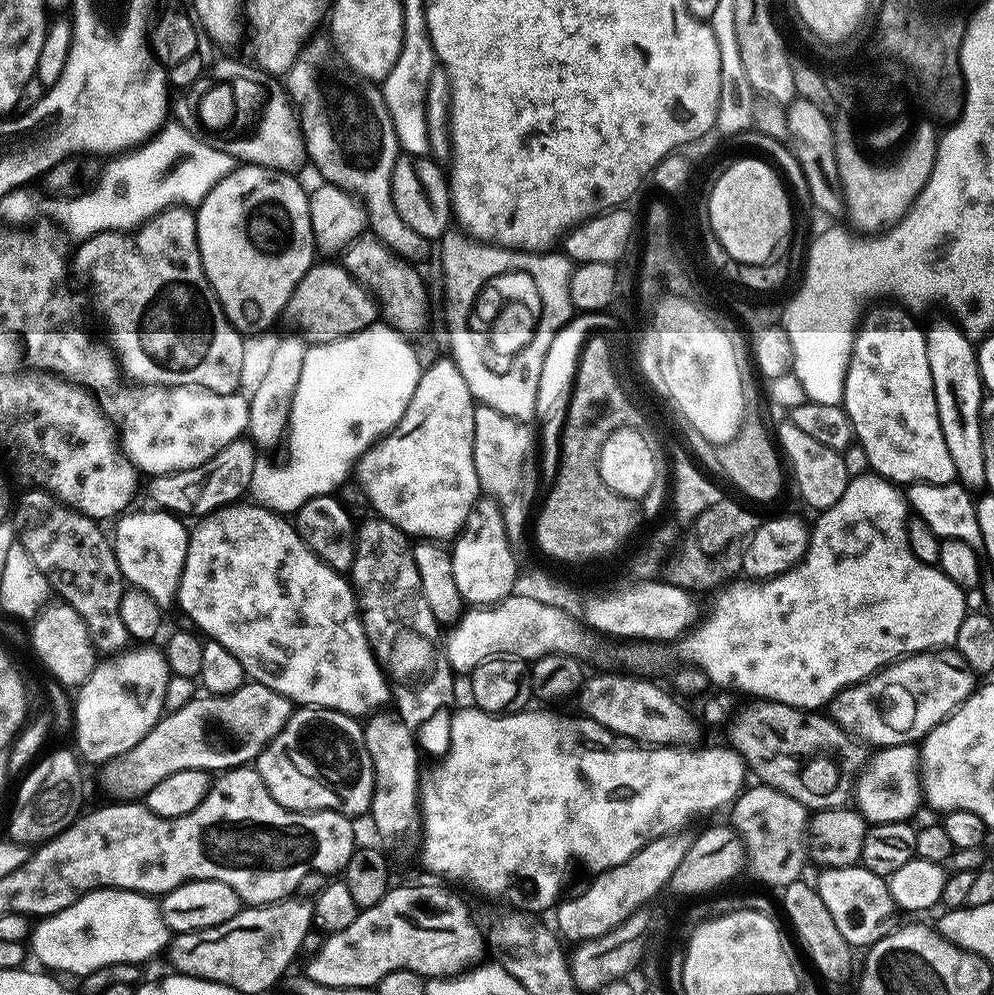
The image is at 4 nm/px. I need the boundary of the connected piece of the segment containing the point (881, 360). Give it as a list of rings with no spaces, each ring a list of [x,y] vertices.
[[[895,307],[876,308],[872,313],[869,311],[863,317],[856,334],[856,340],[852,343],[852,357],[848,363],[848,373],[844,379],[844,399],[842,406],[852,423],[852,431],[855,439],[858,441],[858,444],[860,440],[861,446],[864,447],[864,456],[868,459],[869,466],[872,467],[869,469],[875,475],[883,476],[885,480],[890,480],[897,486],[907,486],[910,484],[951,484],[956,480],[956,470],[954,458],[950,456],[950,450],[946,448],[946,438],[942,436],[942,422],[938,418],[938,402],[934,398],[934,378],[930,378],[930,358],[926,358],[926,332],[923,327],[919,328],[907,316],[909,313],[903,307]]]

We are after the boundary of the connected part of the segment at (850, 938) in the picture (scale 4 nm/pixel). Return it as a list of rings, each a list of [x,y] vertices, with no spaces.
[[[857,866],[855,868],[830,868],[825,867],[824,872],[814,886],[826,902],[826,910],[830,910],[830,918],[834,918],[834,923],[846,938],[846,942],[851,944],[853,949],[860,950],[867,946],[878,944],[883,936],[888,935],[892,920],[892,915],[898,912],[894,898],[888,889],[888,881],[885,877],[874,874],[869,868]]]

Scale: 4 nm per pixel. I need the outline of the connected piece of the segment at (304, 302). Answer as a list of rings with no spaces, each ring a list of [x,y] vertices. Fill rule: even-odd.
[[[336,262],[336,264],[313,263],[308,273],[301,278],[298,286],[292,292],[290,312],[300,319],[301,326],[305,328],[303,331],[306,333],[307,339],[312,342],[341,340],[344,336],[353,336],[354,333],[375,325],[378,320],[378,304],[372,293],[359,280],[351,276],[344,269],[343,263],[340,262]]]

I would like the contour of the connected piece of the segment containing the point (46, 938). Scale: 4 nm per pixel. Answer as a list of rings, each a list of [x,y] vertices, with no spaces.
[[[98,888],[94,892],[87,892],[68,908],[43,917],[37,924],[40,925],[37,928],[35,925],[30,932],[31,955],[37,956],[45,964],[41,965],[53,973],[69,972],[70,975],[80,978],[87,978],[91,972],[108,968],[112,964],[139,966],[143,960],[152,960],[160,951],[163,953],[170,944],[170,930],[160,917],[159,903],[151,895],[128,892],[124,888]]]

